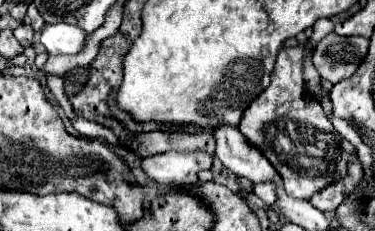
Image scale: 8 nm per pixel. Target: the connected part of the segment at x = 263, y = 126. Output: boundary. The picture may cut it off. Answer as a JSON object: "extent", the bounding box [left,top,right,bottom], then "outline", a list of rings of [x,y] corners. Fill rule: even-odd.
{"extent":[238,44,356,200],"outline":[[[306,44],[282,48],[276,56],[272,82],[244,110],[238,130],[260,150],[284,178],[284,188],[292,198],[308,200],[322,186],[346,174],[348,156],[356,150],[334,128],[316,96],[306,90],[304,58],[312,52]]]}

